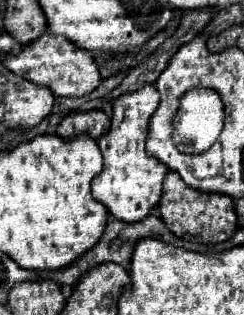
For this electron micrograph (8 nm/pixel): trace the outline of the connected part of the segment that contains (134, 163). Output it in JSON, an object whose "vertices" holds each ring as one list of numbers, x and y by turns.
{"vertices":[[144,84,138,90,124,92,114,98,112,124,106,134,98,138,104,156,104,170,92,180,92,196,102,202,110,214,124,222,138,222,150,214,162,194,162,180,168,168,146,152,148,118,154,114,160,96,154,84]]}

